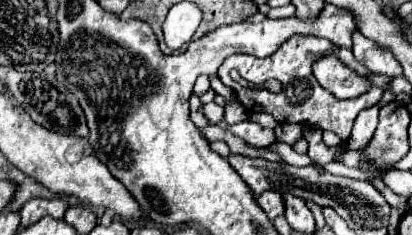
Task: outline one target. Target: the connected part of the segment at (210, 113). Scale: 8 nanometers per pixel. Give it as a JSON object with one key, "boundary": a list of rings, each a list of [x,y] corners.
{"boundary":[[[209,102],[201,108],[203,116],[209,120],[209,124],[219,124],[223,118],[223,106],[217,106],[215,102]]]}

